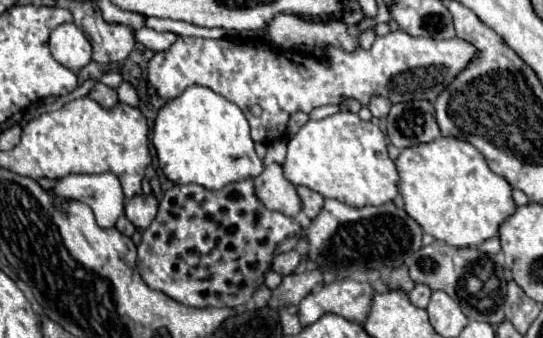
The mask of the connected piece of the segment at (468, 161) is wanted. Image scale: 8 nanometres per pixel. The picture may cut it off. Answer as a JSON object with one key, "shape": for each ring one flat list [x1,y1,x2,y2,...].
{"shape":[[438,137,432,143,402,149,400,157,396,159,396,169,400,177,398,191,404,197,406,213,422,227,424,233,452,247,480,247,484,241,496,237,500,223,516,211,510,183,504,177,492,173,484,155,466,141]]}

